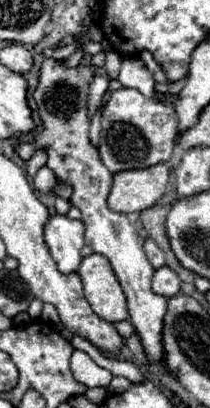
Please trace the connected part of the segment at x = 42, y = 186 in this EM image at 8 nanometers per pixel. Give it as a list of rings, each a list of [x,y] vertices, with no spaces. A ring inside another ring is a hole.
[[[41,167],[41,169],[37,171],[37,175],[33,177],[33,185],[35,185],[35,189],[41,193],[51,191],[55,183],[57,183],[57,177],[55,177],[55,173],[53,173],[49,167]]]

